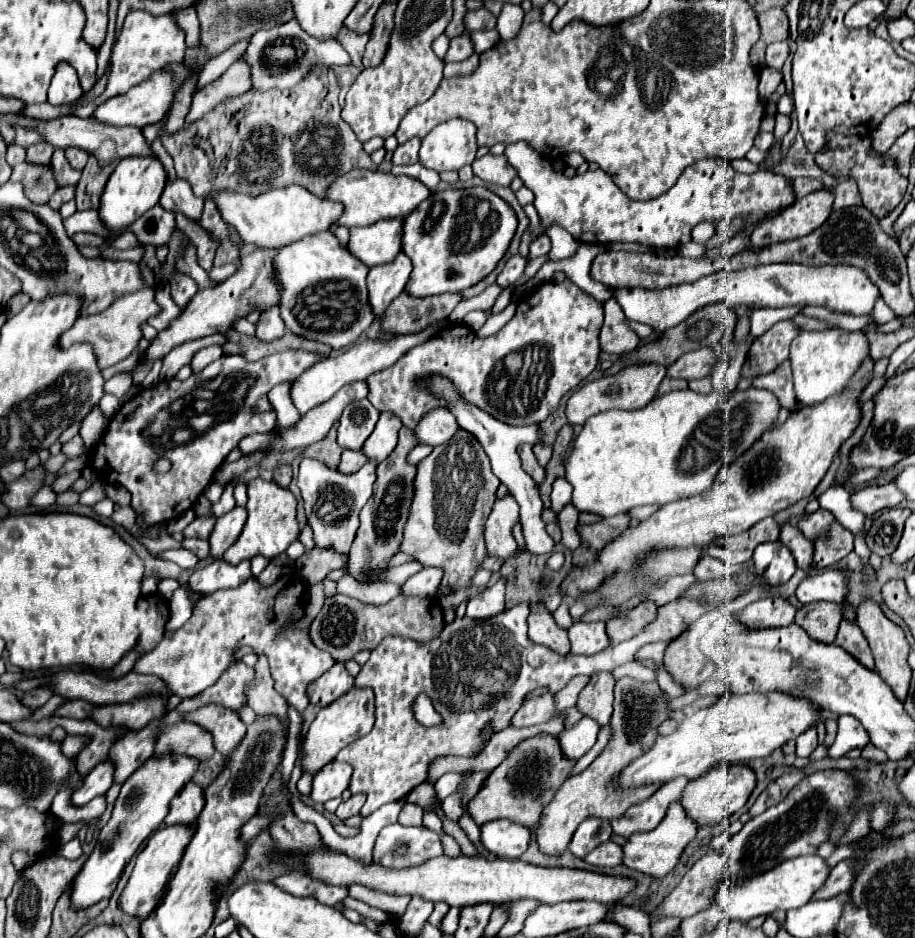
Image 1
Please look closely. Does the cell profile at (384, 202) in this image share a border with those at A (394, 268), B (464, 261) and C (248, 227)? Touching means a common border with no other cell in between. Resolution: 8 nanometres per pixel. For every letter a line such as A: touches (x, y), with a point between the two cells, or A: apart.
A: apart
B: touches (418, 204)
C: touches (339, 202)

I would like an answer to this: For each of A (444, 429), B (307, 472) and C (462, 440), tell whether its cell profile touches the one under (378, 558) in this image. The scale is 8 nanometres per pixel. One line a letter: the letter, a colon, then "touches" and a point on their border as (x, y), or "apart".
A: touches (414, 436)
B: touches (363, 506)
C: touches (408, 508)

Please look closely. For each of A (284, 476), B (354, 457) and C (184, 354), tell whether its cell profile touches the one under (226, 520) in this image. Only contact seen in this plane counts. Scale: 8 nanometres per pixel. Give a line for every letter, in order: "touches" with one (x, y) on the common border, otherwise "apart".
A: apart
B: apart
C: apart

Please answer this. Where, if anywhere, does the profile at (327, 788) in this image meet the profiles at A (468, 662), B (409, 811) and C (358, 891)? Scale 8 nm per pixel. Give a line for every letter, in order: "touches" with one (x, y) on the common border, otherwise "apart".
A: touches (352, 769)
B: apart
C: apart

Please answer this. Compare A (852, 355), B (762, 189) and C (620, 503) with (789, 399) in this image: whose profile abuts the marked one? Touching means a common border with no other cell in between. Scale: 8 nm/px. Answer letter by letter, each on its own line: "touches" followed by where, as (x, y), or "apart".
A: touches (792, 378)
B: apart
C: touches (770, 390)

